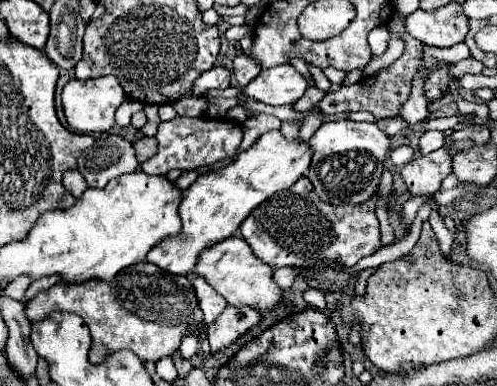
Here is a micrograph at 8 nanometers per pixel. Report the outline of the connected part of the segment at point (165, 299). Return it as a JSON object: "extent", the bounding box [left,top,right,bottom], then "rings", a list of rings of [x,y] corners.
{"extent":[24,263,202,363],"rings":[[[136,263],[128,271],[122,271],[118,277],[114,277],[114,281],[110,283],[108,281],[86,281],[86,285],[56,283],[54,287],[40,291],[34,299],[30,299],[24,311],[32,323],[46,319],[50,313],[56,313],[56,311],[68,311],[68,313],[76,313],[84,317],[92,335],[92,347],[88,355],[92,363],[104,361],[108,353],[118,349],[130,349],[142,361],[158,361],[162,357],[168,357],[174,349],[178,349],[182,337],[194,331],[202,321],[202,311],[194,297],[192,281],[186,275],[170,275],[152,263]]]}

